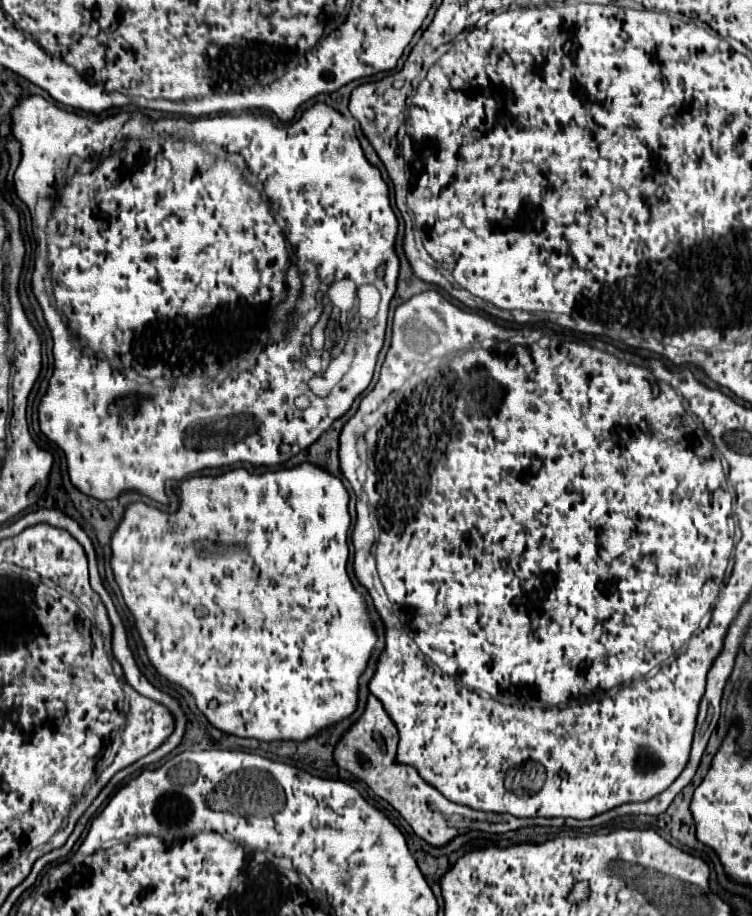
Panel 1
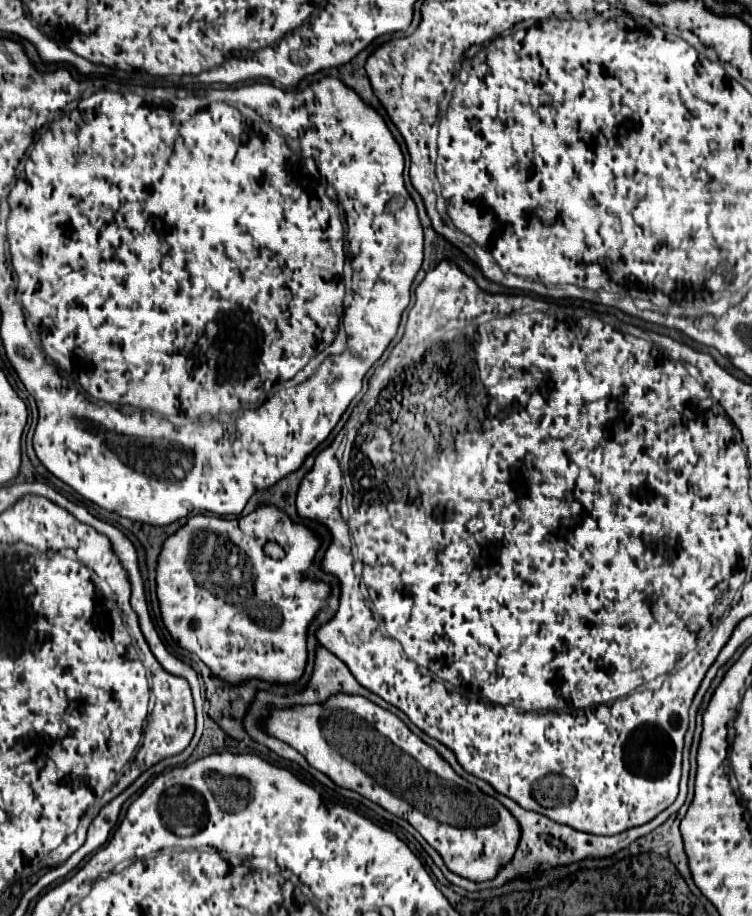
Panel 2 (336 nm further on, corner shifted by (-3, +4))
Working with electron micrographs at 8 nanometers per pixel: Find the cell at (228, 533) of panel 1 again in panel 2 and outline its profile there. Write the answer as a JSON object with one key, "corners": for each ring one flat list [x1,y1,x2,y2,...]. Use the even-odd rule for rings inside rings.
{"corners":[[260,505,256,507,250,515,246,517,238,517,238,519,224,519,224,517,208,517,208,515,196,515,192,519,188,519,186,529,178,529,174,535,170,535,164,543,162,543,162,551,158,555,158,563,156,563,156,595,158,595,158,603,160,603,160,611,162,611,162,621,166,625,166,629,170,631,172,639,178,643,178,647,198,655,198,659,202,663,208,665,208,669,220,679,230,683,232,687,244,685,246,681,258,679,258,681,266,681,270,685,290,685,296,683,306,669,308,663,308,647,306,647,306,635,308,635,308,627,310,623,316,619,318,613,324,611,324,605,330,595,330,583,326,581,318,581,318,579,308,579,306,581,306,573,310,571,316,551,320,549,322,539,306,525,302,523,294,523,282,509,278,509,276,505],[266,541,276,541,282,549,284,549,284,559,270,559,264,555,262,547]]}

